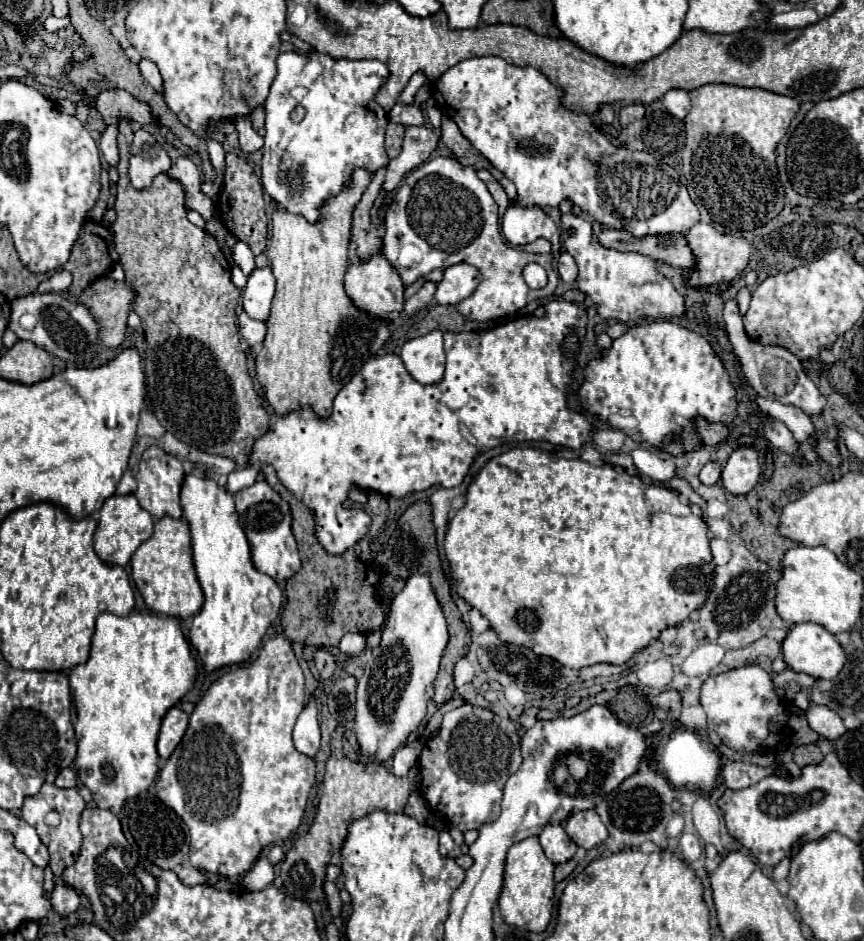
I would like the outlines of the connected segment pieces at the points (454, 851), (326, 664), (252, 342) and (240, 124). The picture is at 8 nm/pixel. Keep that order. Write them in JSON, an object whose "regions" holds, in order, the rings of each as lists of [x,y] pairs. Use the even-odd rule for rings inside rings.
{"regions":[[[[442,831],[442,833],[440,833],[440,853],[442,853],[444,857],[450,857],[450,859],[460,857],[460,847],[454,843],[454,839],[450,837],[448,831]]],[[[320,649],[320,651],[316,653],[314,663],[316,663],[316,667],[318,667],[318,671],[320,671],[322,679],[330,679],[330,677],[334,675],[334,671],[340,667],[338,657],[336,657],[334,653],[326,651],[326,649]]],[[[242,313],[238,317],[238,327],[240,327],[240,335],[244,337],[244,341],[256,351],[260,349],[264,337],[266,337],[266,323],[262,321],[252,321],[246,313]]],[[[248,117],[248,121],[236,121],[236,131],[238,131],[238,135],[240,135],[240,147],[242,147],[242,153],[244,153],[244,155],[262,149],[264,139],[252,129],[250,117]]]]}

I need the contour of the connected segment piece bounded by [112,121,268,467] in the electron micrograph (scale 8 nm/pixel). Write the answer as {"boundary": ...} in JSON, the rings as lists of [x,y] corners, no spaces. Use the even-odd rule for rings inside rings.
{"boundary":[[[120,121],[118,127],[120,179],[112,233],[116,253],[120,255],[120,265],[126,273],[126,283],[138,291],[134,311],[138,313],[144,327],[144,373],[152,413],[158,417],[164,429],[176,435],[180,441],[212,455],[232,457],[240,467],[244,467],[246,455],[250,455],[254,441],[268,431],[268,413],[262,407],[258,393],[254,391],[246,367],[246,353],[240,345],[236,327],[236,305],[240,301],[240,289],[236,289],[230,281],[230,265],[224,259],[216,239],[186,219],[184,187],[178,181],[160,173],[146,189],[138,191],[130,185],[128,159],[132,129],[128,121]]]}

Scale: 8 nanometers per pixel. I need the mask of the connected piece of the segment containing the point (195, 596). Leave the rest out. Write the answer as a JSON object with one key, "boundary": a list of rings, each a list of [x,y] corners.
{"boundary":[[[162,517],[156,523],[156,533],[152,533],[152,537],[134,551],[130,561],[130,573],[142,599],[156,613],[186,619],[190,615],[196,615],[200,611],[200,605],[204,603],[204,593],[196,579],[192,537],[186,519]]]}

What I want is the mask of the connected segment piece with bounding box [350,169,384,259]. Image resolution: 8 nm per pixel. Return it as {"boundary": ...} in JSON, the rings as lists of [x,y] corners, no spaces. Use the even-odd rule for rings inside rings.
{"boundary":[[[380,169],[380,173],[376,173],[376,177],[372,179],[372,183],[366,187],[360,203],[354,209],[354,217],[352,217],[352,233],[350,239],[356,243],[358,255],[362,259],[368,259],[374,251],[382,249],[382,237],[376,225],[372,225],[370,221],[370,209],[382,189],[382,181],[384,181],[384,169]]]}

